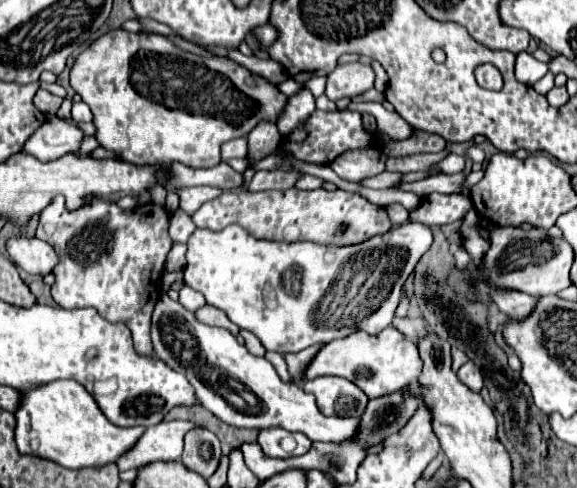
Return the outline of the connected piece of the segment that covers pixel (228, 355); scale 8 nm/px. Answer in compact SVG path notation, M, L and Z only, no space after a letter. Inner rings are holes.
M162 295L156 303L156 309L152 313L150 337L156 357L174 371L186 375L200 403L232 427L266 429L280 425L288 431L304 433L312 441L342 443L350 439L360 425L360 419L354 417L322 415L316 407L316 399L294 381L282 381L270 361L250 355L244 345L238 345L236 337L230 331L200 323L194 311L188 311L186 307L182 307L182 303L172 301L168 295ZM176 335L192 335L192 347L196 349L196 359L192 363L180 361L180 353L176 353L180 351L176 347Z

